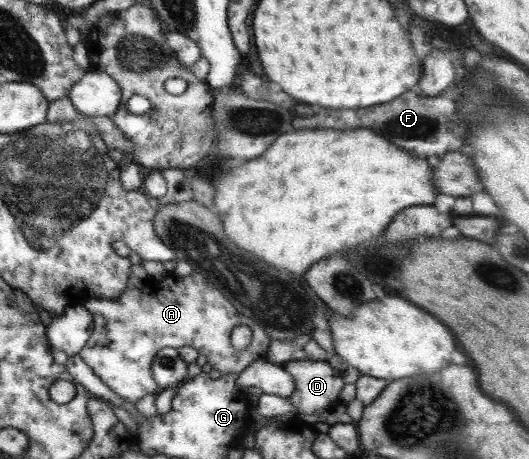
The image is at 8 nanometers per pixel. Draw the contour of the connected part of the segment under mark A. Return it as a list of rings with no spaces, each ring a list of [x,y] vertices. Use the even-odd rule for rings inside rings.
[[[166,272],[164,276],[156,280],[148,280],[146,285],[137,289],[133,285],[124,287],[124,290],[114,300],[89,298],[83,300],[81,305],[90,313],[93,322],[92,332],[84,343],[82,350],[77,354],[86,366],[123,402],[136,404],[146,394],[156,394],[160,387],[151,378],[151,364],[154,355],[161,348],[180,348],[191,346],[198,354],[204,354],[207,362],[211,365],[212,373],[230,374],[238,373],[251,362],[264,359],[271,335],[260,328],[258,323],[250,320],[247,316],[240,314],[227,297],[210,282],[196,272],[186,276],[178,276],[172,272]],[[244,325],[251,330],[251,341],[242,351],[238,352],[231,347],[229,336],[235,327]]]

